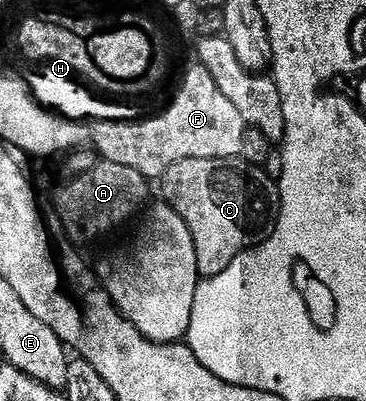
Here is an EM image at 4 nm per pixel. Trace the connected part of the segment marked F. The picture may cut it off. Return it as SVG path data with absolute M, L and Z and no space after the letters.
M193 65L188 72L184 75L184 80L181 83L178 83L178 90L181 92L180 102L176 104L176 107L173 107L172 111L168 112L168 115L164 119L155 120L147 126L137 128L132 132L129 129L127 122L120 123L110 123L107 124L106 131L108 135L104 135L100 140L97 141L97 147L102 150L99 151L103 158L106 158L116 165L126 165L130 169L134 169L138 173L142 173L144 178L149 181L159 180L166 173L166 169L170 169L170 165L178 165L178 161L186 161L187 159L234 159L237 158L242 149L242 137L244 136L244 122L242 121L242 113L238 113L238 109L234 109L234 105L230 105L230 101L226 101L226 97L222 97L222 89L218 89L218 85L214 85L214 77L210 77L210 73L204 67L199 65Z

